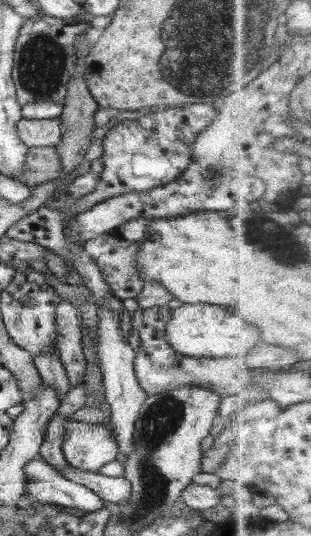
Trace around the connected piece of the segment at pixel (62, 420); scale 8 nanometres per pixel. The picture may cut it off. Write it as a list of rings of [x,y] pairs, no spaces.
[[[59,414],[50,419],[50,423],[46,427],[46,434],[40,446],[39,456],[42,460],[46,461],[58,472],[64,473],[64,467],[68,465],[65,456],[63,455],[61,446],[64,442],[64,434],[66,434],[66,420],[71,416]]]

